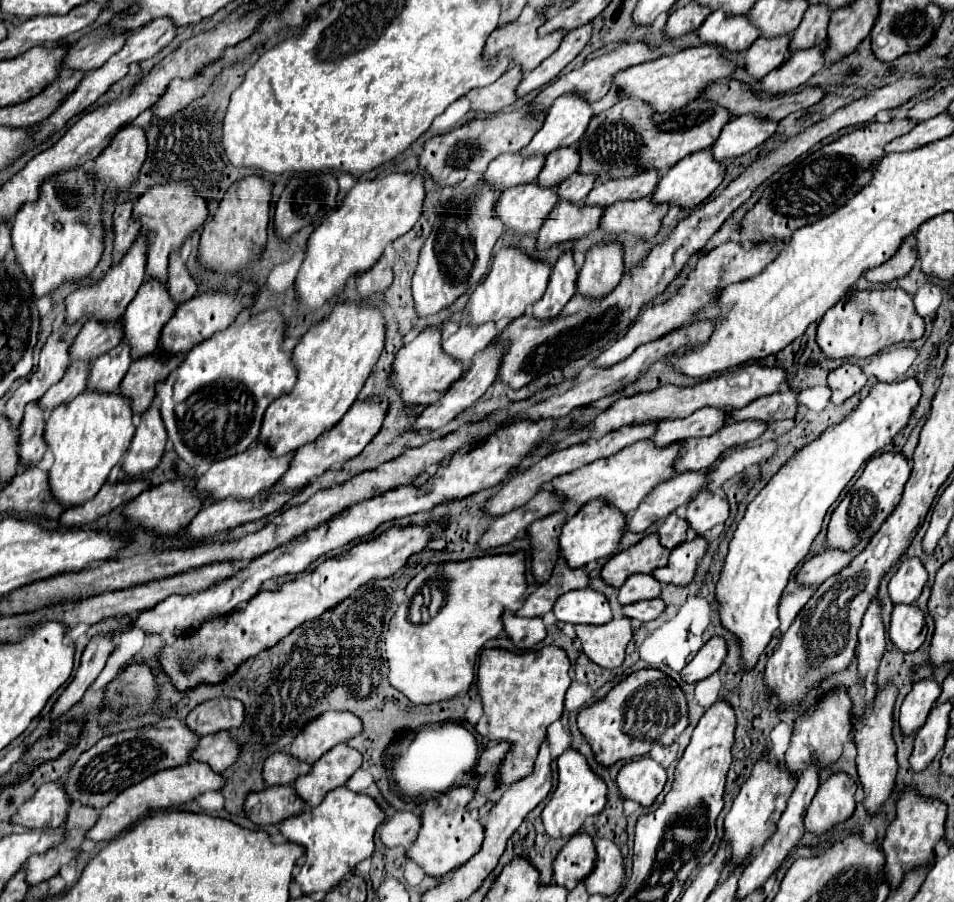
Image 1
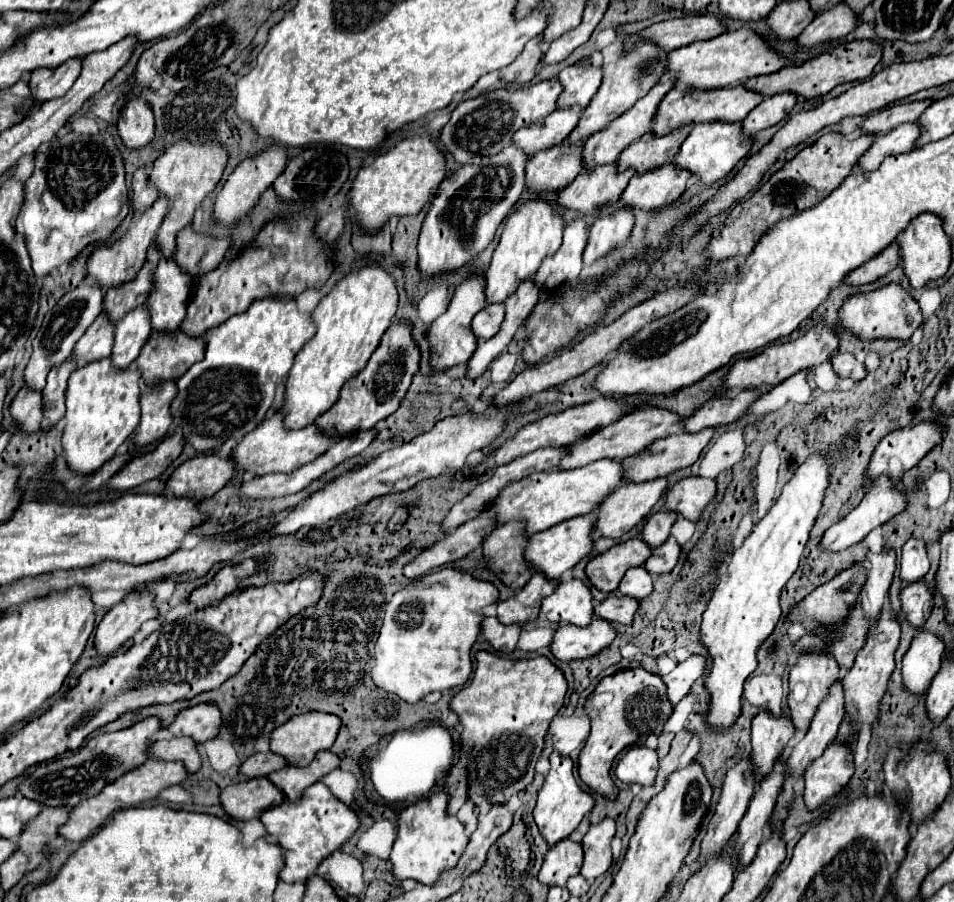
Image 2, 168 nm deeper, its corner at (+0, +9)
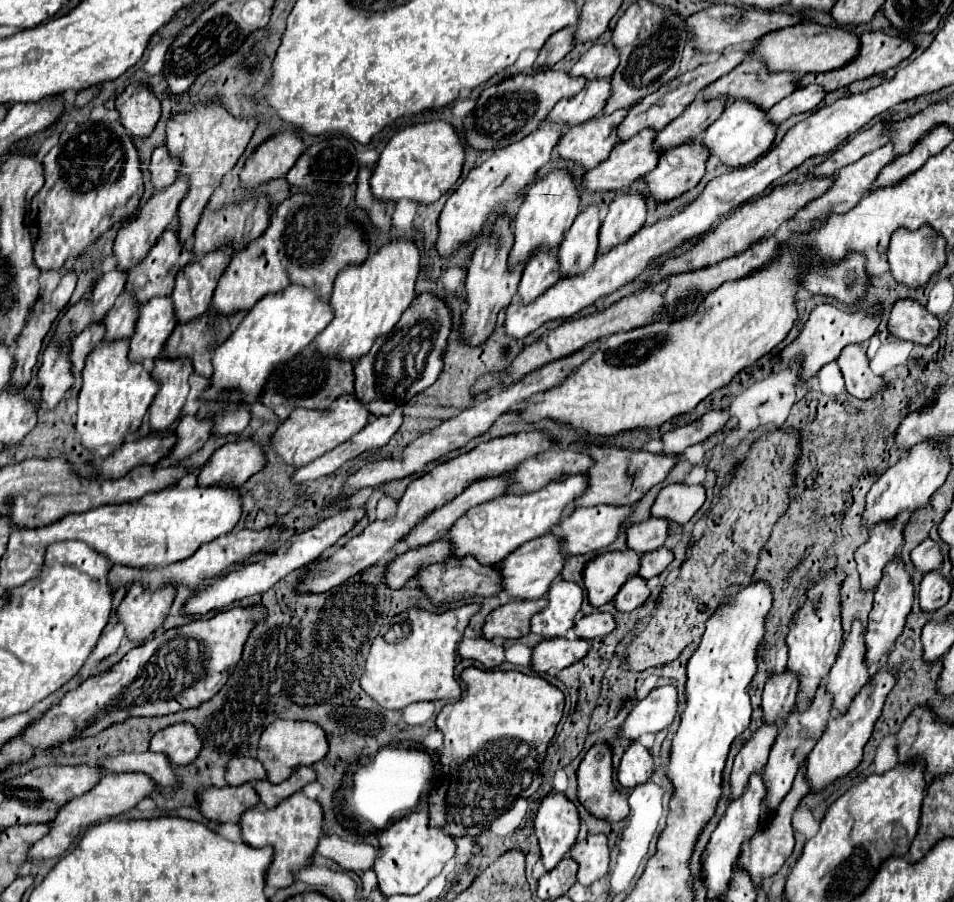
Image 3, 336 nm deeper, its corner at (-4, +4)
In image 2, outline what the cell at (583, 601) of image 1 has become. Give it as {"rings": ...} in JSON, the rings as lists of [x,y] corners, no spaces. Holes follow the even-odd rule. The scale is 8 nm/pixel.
{"rings":[[[562,579],[558,589],[542,601],[540,615],[554,623],[586,627],[594,619],[594,597],[580,579]]]}

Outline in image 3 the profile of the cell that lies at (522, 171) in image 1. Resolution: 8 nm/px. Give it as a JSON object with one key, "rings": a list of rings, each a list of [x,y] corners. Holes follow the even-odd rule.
{"rings":[[[608,78],[590,80],[578,94],[564,98],[558,106],[554,106],[548,120],[562,120],[568,126],[586,122],[588,118],[604,110],[610,94],[612,94],[612,84]]]}

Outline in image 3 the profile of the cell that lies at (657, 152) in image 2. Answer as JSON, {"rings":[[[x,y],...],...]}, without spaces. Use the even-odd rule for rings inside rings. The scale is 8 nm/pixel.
{"rings":[[[696,98],[676,120],[672,120],[664,130],[656,136],[656,146],[660,150],[668,150],[672,146],[680,146],[686,140],[700,138],[704,130],[720,118],[728,100],[726,98]]]}

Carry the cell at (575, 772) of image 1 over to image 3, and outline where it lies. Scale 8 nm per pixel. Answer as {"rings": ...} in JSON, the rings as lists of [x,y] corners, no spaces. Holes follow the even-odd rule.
{"rings":[[[548,794],[534,818],[542,864],[552,870],[572,848],[578,836],[580,818],[576,806],[564,794]]]}

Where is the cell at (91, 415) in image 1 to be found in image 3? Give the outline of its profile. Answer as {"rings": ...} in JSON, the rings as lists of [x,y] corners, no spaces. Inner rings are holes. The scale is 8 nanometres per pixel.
{"rings":[[[130,338],[104,340],[86,358],[86,366],[82,372],[84,382],[78,394],[76,432],[80,434],[82,444],[90,450],[96,450],[104,444],[120,446],[126,434],[138,430],[152,398],[156,396],[156,380],[144,370],[140,362],[132,362],[128,358],[128,350]]]}

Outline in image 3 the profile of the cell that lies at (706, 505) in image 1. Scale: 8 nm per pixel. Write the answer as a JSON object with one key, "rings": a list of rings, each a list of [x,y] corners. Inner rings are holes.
{"rings":[[[670,484],[658,492],[650,508],[650,514],[656,518],[672,520],[676,524],[686,524],[704,504],[704,500],[706,500],[706,492],[702,486]]]}

